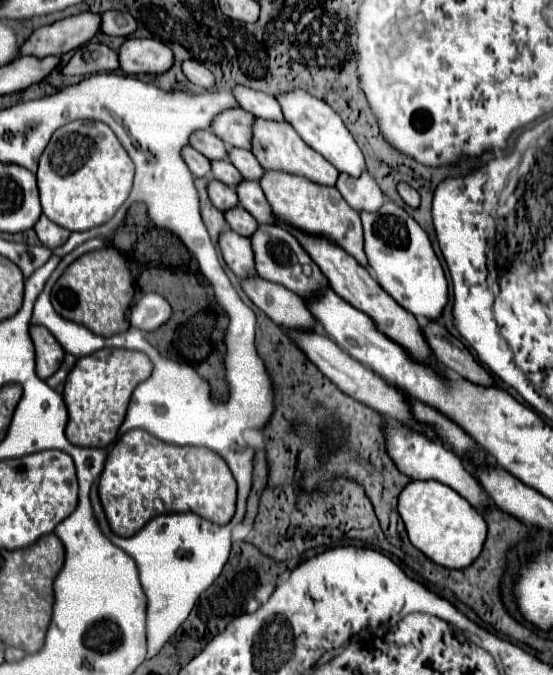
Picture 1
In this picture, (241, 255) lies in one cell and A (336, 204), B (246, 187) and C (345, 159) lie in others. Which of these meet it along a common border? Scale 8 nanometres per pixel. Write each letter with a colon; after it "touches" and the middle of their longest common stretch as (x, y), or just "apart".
A: apart
B: apart
C: apart

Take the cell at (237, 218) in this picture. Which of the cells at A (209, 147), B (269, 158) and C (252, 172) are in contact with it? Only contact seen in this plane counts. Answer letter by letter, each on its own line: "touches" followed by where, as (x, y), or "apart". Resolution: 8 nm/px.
A: apart
B: apart
C: apart

